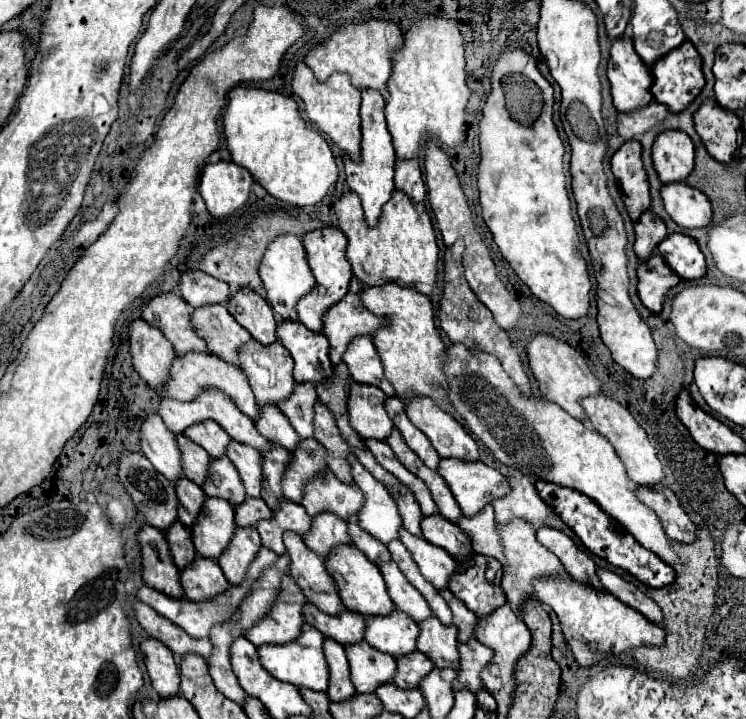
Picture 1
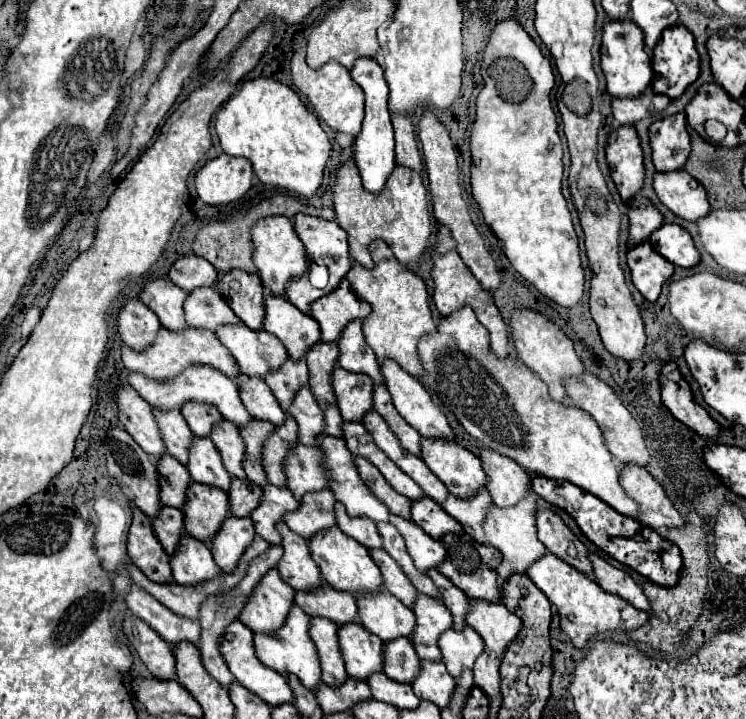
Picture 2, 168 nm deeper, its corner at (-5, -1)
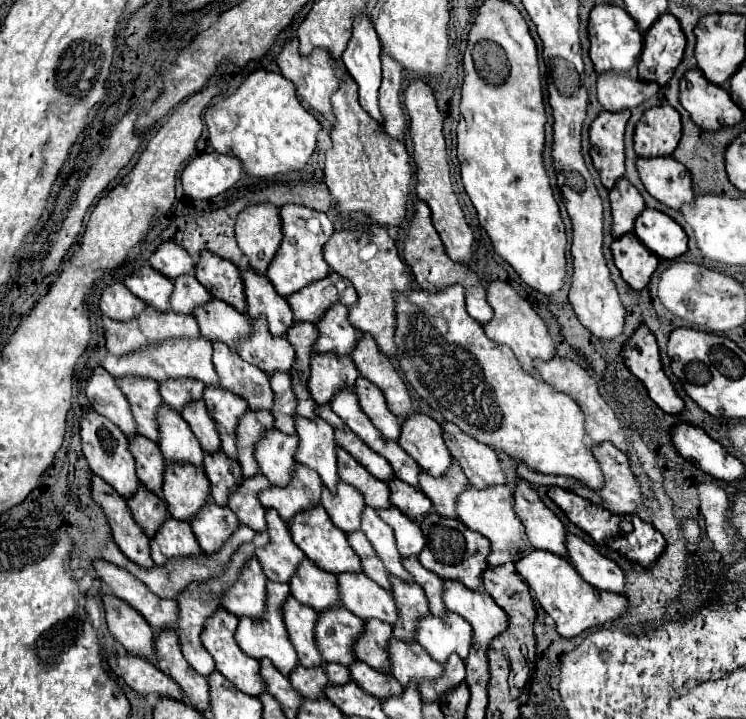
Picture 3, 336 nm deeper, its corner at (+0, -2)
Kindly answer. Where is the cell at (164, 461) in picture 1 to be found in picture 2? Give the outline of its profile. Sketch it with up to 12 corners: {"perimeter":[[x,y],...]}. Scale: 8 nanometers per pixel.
{"perimeter":[[128,384],[118,390],[124,430],[146,454],[168,454],[152,406]]}

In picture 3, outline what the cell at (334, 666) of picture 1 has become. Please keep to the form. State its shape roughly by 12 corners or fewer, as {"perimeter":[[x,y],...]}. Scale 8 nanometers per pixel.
{"perimeter":[[295,597],[283,605],[289,639],[305,667],[321,665],[315,609]]}

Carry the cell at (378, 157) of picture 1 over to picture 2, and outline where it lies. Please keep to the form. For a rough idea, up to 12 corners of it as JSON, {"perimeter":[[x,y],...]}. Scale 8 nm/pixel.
{"perimeter":[[356,60],[366,116],[352,156],[380,194],[396,168],[388,84],[376,60]]}

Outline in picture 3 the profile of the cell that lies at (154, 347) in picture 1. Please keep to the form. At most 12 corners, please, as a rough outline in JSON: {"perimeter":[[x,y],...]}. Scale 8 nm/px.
{"perimeter":[[123,283],[103,289],[99,309],[117,321],[135,319],[145,303]]}

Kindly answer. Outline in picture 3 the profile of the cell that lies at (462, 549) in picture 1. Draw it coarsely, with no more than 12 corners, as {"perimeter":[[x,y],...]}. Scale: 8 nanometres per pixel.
{"perimeter":[[397,477],[387,485],[391,503],[409,519],[431,513],[431,501]]}

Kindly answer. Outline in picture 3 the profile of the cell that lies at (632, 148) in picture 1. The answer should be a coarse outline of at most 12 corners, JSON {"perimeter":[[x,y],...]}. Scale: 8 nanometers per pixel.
{"perimeter":[[629,109],[601,111],[589,127],[591,159],[611,189],[625,173]]}

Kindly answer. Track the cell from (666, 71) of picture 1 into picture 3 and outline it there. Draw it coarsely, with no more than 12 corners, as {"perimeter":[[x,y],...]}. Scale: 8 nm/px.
{"perimeter":[[663,13],[643,37],[637,71],[661,87],[683,59],[685,35]]}

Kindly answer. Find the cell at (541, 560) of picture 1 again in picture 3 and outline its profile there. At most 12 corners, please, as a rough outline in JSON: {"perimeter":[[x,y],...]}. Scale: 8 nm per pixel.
{"perimeter":[[507,485],[469,487],[457,515],[491,543],[489,565],[525,553]]}

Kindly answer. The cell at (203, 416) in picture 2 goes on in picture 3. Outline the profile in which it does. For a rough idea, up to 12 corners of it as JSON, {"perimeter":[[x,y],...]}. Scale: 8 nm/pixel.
{"perimeter":[[167,379],[159,395],[175,411],[203,399],[205,383]]}

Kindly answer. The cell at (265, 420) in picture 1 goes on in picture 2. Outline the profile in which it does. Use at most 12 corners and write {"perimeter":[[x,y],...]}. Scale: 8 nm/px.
{"perimeter":[[248,380],[240,392],[252,418],[282,426],[286,414],[264,380]]}

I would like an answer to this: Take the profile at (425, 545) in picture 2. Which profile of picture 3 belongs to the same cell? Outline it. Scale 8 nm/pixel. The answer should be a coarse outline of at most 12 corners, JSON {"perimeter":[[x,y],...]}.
{"perimeter":[[395,505],[377,513],[395,531],[397,551],[417,555],[425,539],[419,525]]}

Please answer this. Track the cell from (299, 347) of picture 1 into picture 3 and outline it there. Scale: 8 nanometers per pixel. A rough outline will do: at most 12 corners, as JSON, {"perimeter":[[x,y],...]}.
{"perimeter":[[253,269],[241,271],[249,317],[267,317],[273,335],[295,321],[285,297]]}

